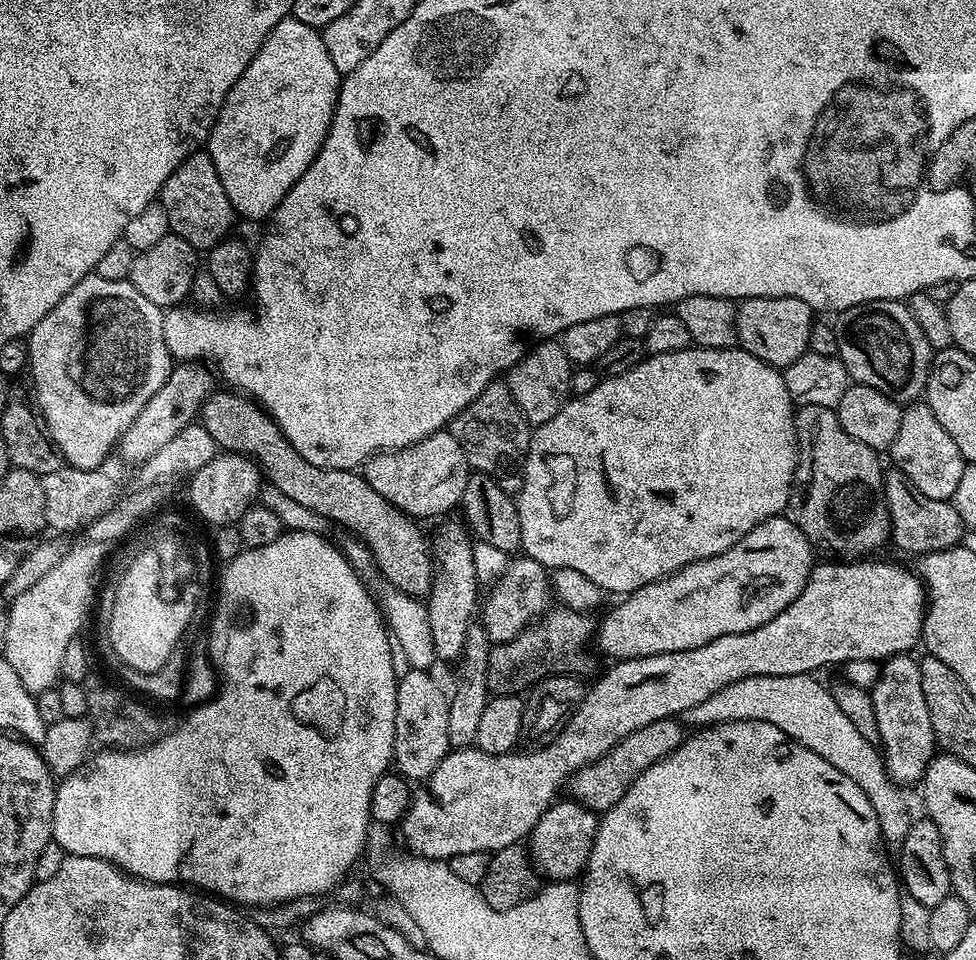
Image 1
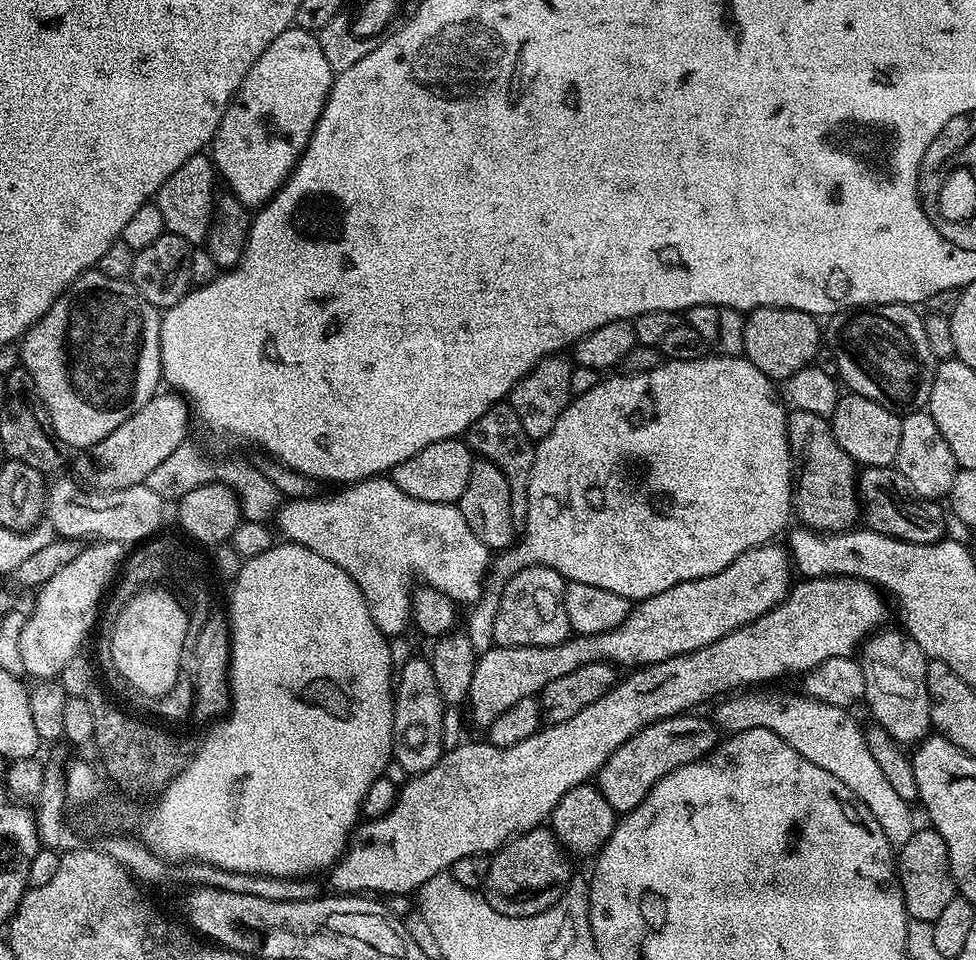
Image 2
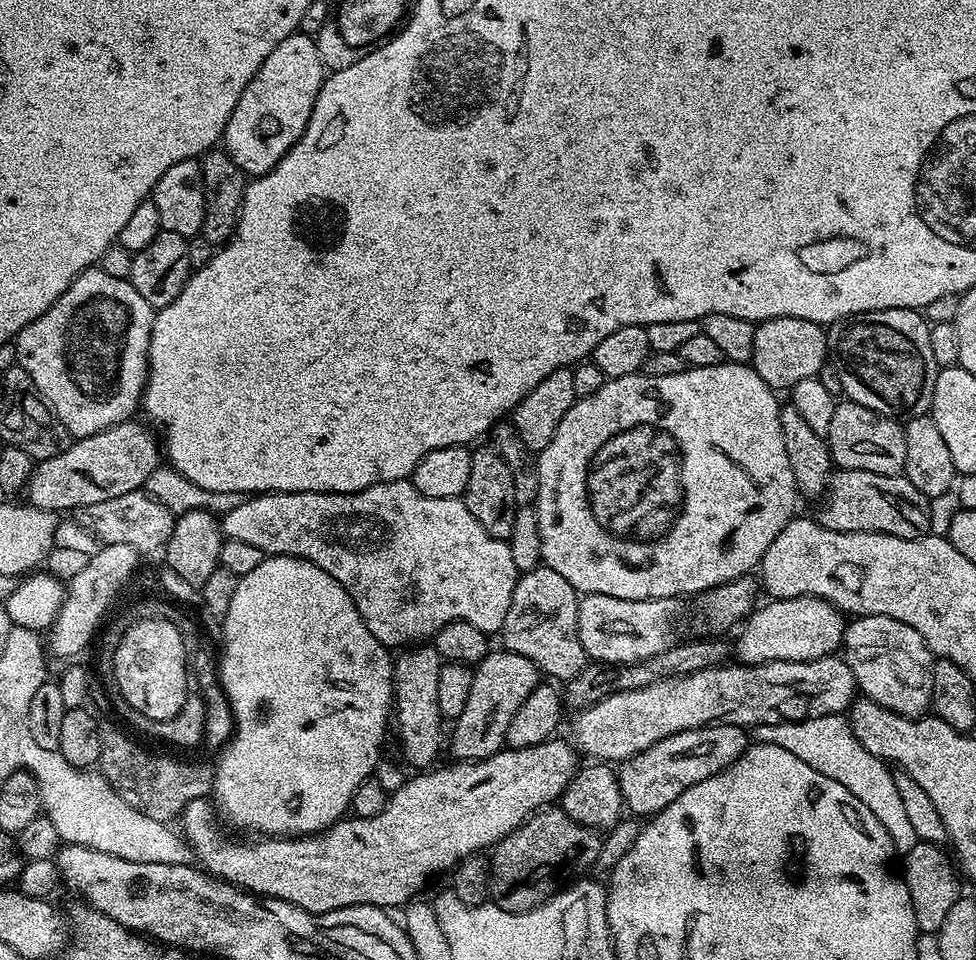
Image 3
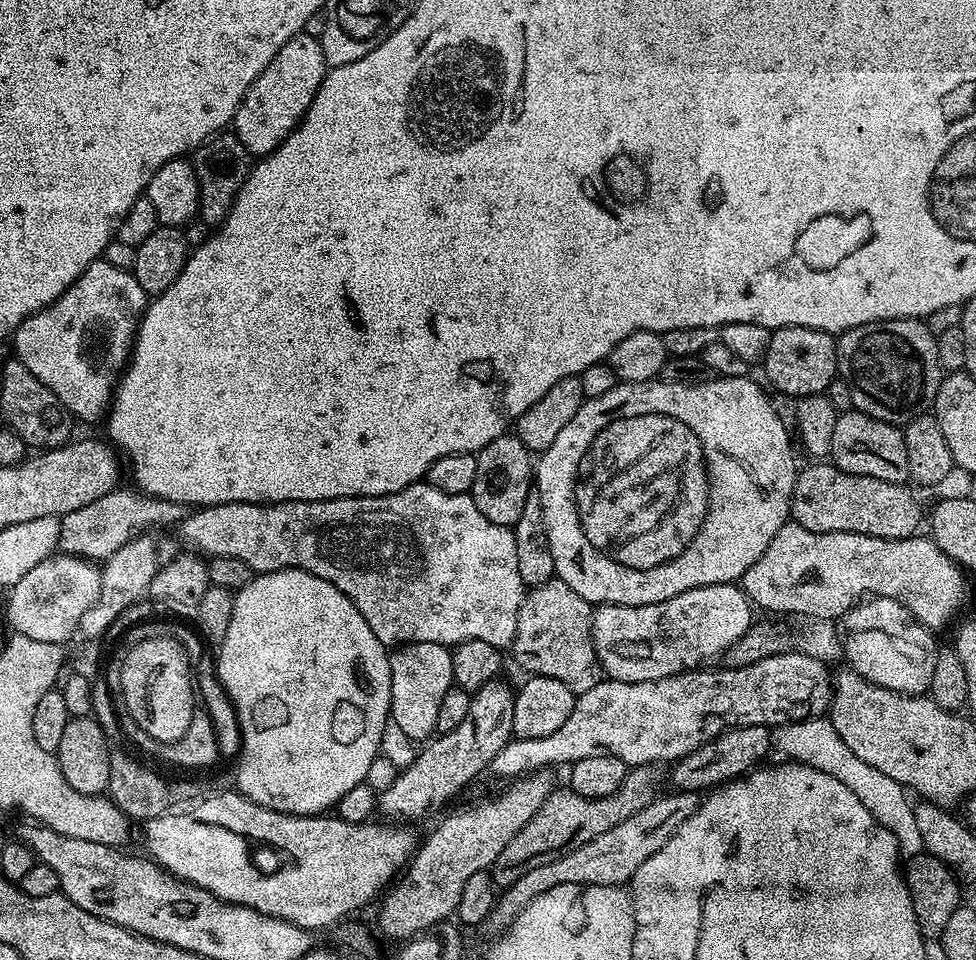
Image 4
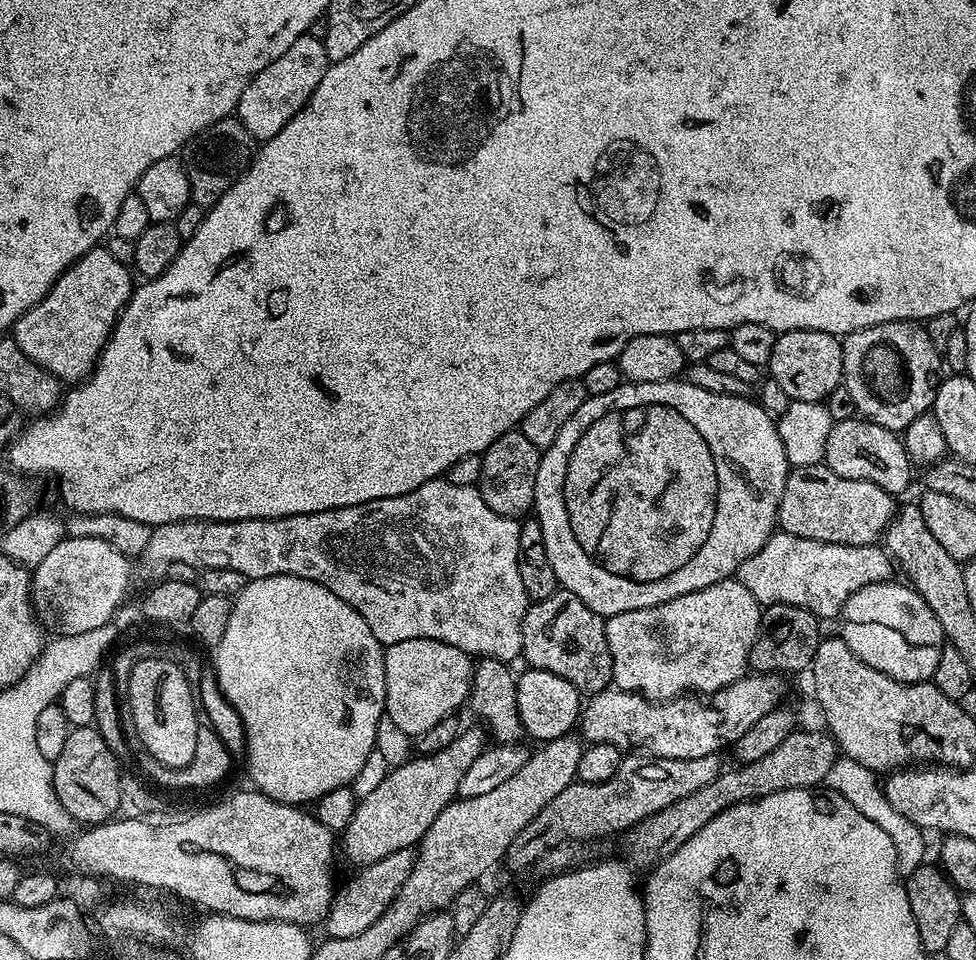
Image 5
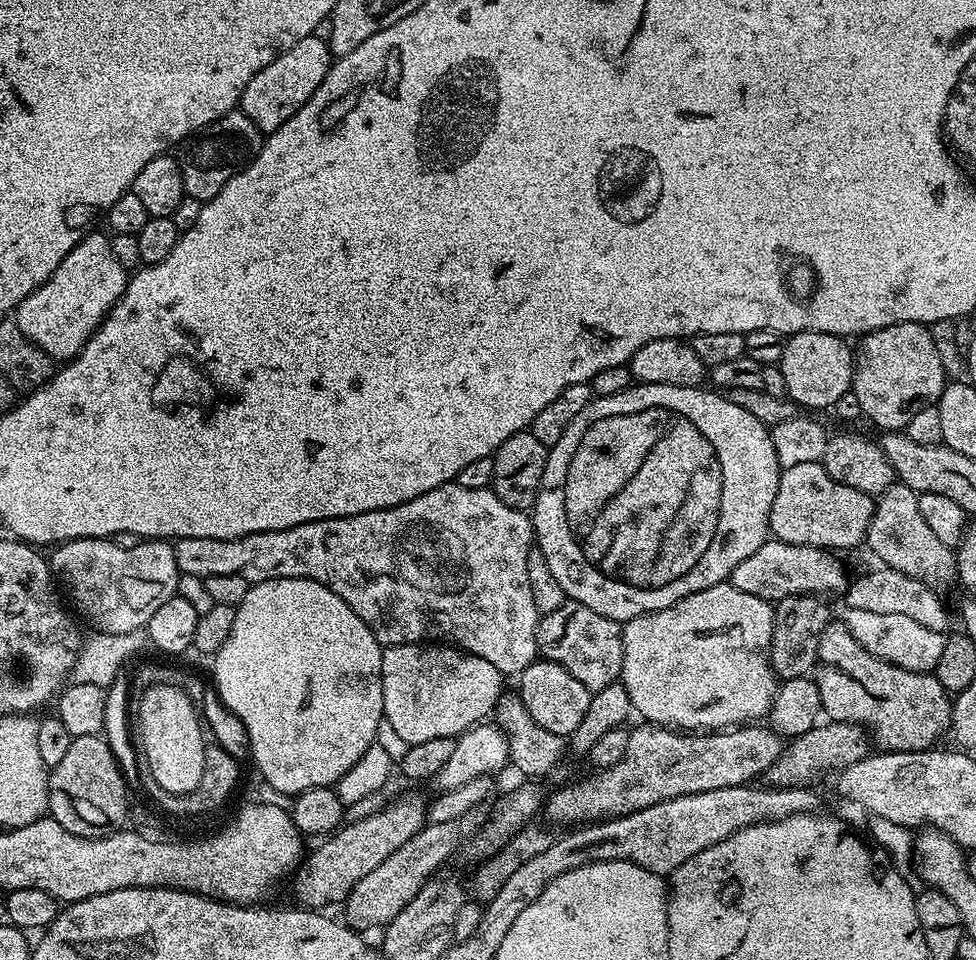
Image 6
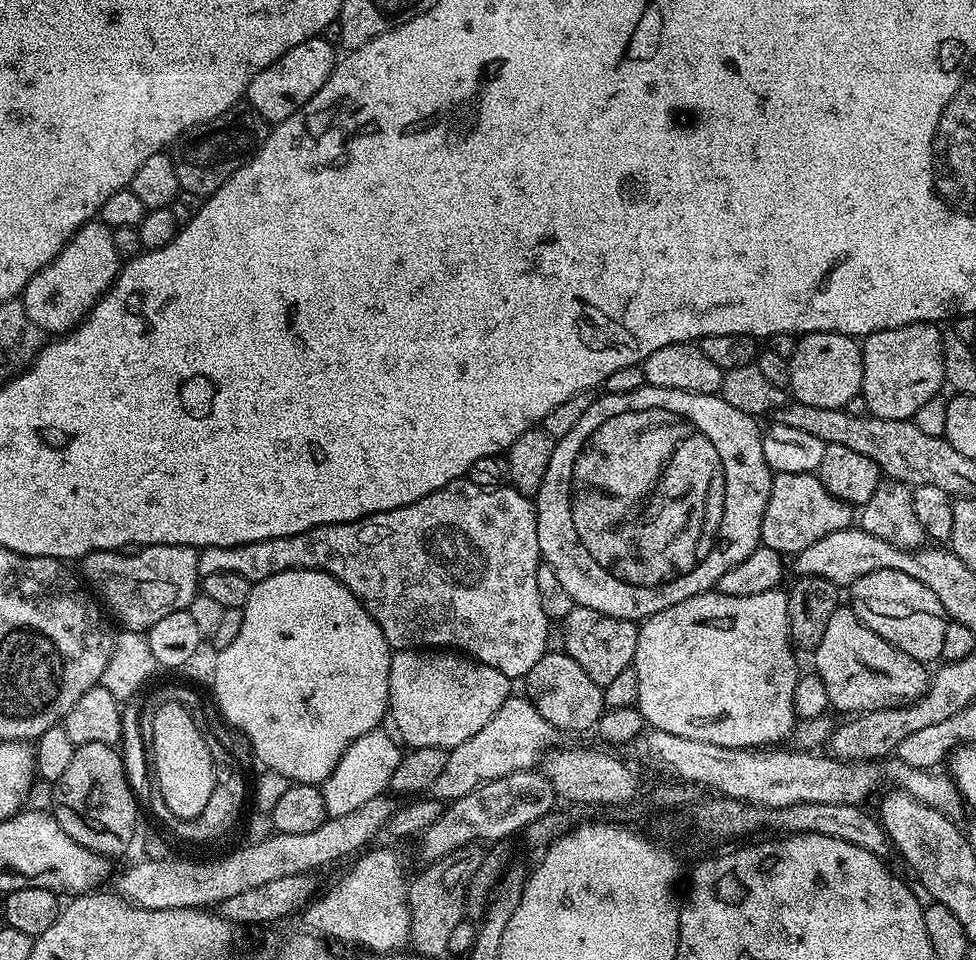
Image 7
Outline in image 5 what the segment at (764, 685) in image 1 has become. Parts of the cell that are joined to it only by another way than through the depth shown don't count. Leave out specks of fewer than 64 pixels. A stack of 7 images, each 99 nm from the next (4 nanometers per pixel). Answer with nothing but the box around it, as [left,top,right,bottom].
[826,758,925,873]

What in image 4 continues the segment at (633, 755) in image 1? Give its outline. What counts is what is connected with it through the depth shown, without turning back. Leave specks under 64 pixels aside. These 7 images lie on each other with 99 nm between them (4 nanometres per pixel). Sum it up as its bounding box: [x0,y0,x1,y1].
[671,725,772,794]

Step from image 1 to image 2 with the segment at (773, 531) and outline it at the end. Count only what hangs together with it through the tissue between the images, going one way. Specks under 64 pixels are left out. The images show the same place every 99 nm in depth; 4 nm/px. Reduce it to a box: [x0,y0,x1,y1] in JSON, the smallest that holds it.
[466,542,794,730]

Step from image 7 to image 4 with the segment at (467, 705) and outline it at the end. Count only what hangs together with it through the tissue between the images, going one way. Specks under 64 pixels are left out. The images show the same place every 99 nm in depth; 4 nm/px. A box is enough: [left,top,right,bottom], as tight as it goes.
[388,642,453,742]

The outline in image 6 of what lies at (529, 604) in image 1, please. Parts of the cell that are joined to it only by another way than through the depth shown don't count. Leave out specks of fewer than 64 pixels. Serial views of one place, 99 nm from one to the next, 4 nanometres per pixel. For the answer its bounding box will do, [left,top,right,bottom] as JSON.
[536,600,622,692]

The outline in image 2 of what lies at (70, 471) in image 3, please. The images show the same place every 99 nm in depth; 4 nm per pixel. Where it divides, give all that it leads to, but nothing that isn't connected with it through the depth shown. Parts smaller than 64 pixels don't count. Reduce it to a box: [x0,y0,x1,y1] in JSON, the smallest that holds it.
[75,390,190,492]

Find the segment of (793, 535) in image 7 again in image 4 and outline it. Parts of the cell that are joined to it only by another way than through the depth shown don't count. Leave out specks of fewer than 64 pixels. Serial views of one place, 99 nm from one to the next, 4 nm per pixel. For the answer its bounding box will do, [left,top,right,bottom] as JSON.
[790,462,920,540]

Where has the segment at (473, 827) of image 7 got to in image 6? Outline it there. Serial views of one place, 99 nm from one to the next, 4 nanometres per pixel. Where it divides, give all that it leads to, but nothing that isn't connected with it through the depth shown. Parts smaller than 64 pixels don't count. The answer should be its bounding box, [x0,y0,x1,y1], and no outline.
[342,818,473,930]

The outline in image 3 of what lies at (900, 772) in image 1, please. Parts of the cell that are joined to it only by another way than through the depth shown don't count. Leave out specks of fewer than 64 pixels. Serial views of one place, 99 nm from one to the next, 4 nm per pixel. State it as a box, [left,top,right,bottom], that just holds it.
[842,616,934,718]

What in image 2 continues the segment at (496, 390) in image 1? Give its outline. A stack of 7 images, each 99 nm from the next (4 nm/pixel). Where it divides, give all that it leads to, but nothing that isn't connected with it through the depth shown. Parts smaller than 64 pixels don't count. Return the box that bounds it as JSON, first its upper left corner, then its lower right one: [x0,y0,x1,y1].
[466,403,536,530]

